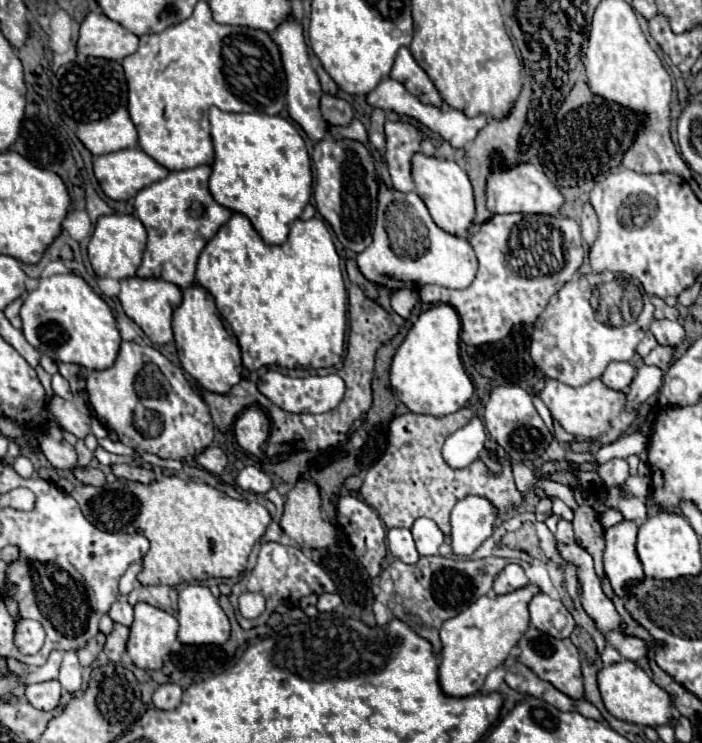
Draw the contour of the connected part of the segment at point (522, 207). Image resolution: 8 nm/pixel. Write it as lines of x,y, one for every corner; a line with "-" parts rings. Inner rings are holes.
494,155
492,173
488,177
488,209
490,213
540,213
558,215
564,205
564,195
550,183
550,179
534,165
518,165
512,171
502,171
500,157

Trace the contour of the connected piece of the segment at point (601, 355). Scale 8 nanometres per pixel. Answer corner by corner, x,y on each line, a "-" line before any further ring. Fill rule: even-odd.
588,275
568,281
548,301
531,333
530,356
536,367
542,369
546,377
562,381
570,387
580,387
592,379
598,379
612,361
630,361
654,317
654,305
644,293
644,309
634,323
626,327
606,327
596,321
594,309
590,307
590,295
592,283
588,281

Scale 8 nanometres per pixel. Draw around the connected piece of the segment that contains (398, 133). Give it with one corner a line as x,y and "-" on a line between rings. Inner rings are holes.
386,121
386,163
390,169
390,177
392,177
392,185
400,191
414,191
414,179
412,179
412,155
416,155
420,151
420,143
428,139
418,127
414,127
412,123
404,123
404,121

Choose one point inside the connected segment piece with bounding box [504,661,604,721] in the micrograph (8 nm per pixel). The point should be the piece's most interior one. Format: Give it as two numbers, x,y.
519,677

